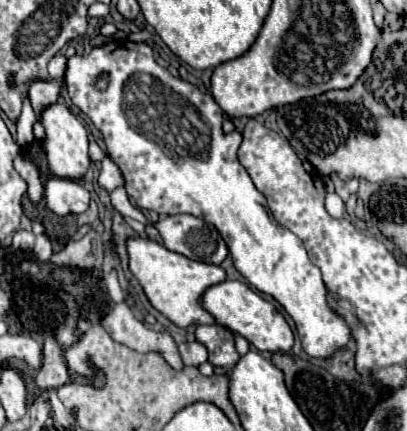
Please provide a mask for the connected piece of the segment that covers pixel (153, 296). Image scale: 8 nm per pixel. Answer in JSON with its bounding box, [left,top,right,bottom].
[128,238,226,328]

